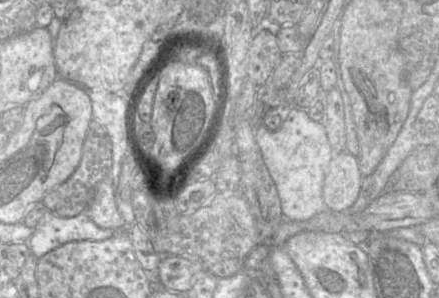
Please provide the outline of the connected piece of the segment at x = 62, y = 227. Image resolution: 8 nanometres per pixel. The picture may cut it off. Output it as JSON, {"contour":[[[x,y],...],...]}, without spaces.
{"contour":[[[46,209],[33,229],[27,244],[31,253],[38,259],[49,251],[73,241],[103,241],[116,231],[97,226],[82,212],[74,217],[62,218]]]}

